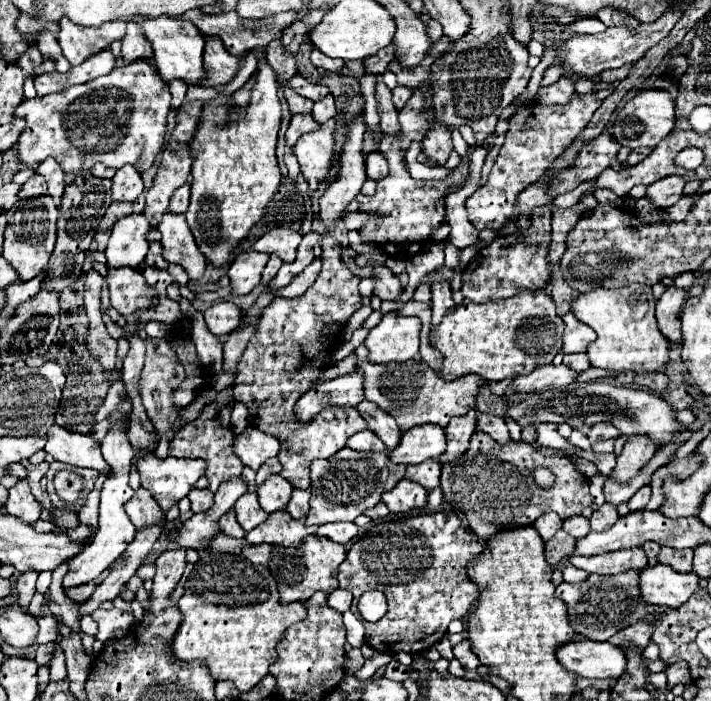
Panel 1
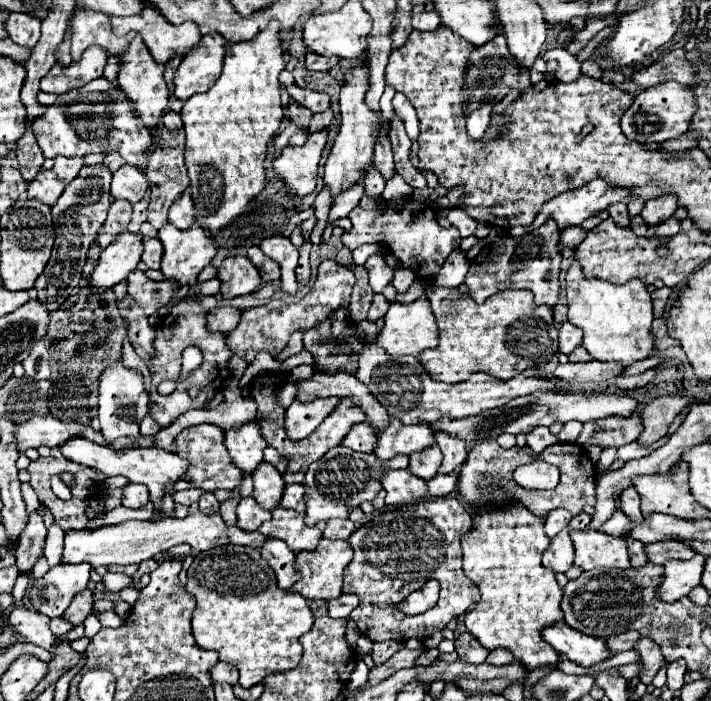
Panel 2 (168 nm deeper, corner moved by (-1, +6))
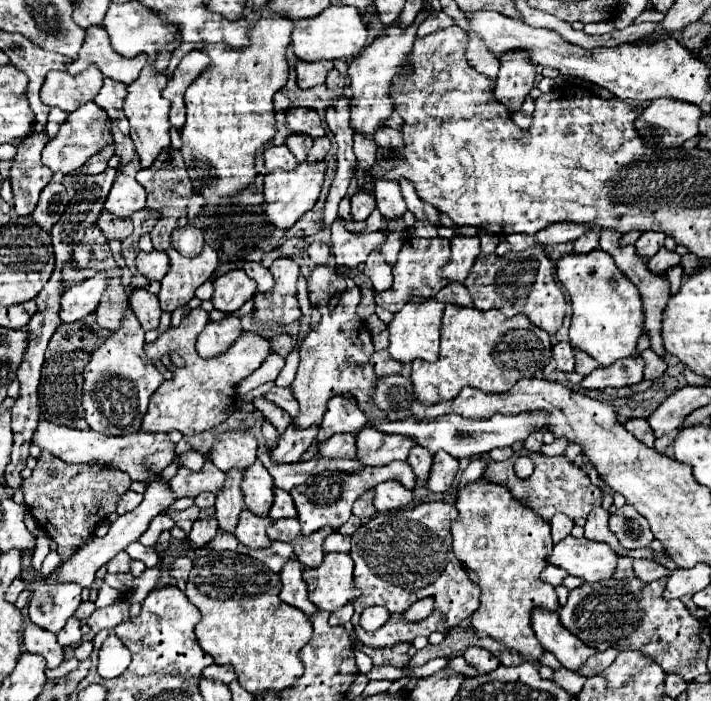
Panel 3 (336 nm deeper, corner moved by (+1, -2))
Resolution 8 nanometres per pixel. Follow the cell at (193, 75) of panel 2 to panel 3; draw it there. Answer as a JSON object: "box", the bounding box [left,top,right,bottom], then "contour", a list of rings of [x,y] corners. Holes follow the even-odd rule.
{"box":[163,50,209,130],"contour":[[[193,50],[189,54],[183,56],[183,60],[179,62],[179,66],[175,68],[171,80],[167,82],[163,96],[167,100],[171,100],[171,112],[169,112],[169,122],[181,130],[181,126],[185,124],[185,102],[183,102],[183,94],[187,90],[187,86],[191,82],[197,80],[199,74],[203,74],[209,68],[209,54],[205,54],[203,50]]]}

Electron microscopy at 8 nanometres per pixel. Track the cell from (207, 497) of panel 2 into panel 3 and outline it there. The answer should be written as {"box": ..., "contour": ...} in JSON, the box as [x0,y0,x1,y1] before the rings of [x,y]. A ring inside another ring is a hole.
{"box":[189,516,219,548],"contour":[[[215,516],[199,518],[199,520],[193,524],[191,532],[189,532],[189,540],[195,542],[195,544],[193,544],[195,548],[201,548],[201,546],[205,546],[205,544],[217,534],[217,530],[219,530],[219,526],[217,526]]]}

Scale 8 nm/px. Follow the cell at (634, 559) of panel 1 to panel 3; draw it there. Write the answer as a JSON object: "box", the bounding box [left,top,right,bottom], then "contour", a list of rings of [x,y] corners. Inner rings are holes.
{"box":[547,536,619,582],"contour":[[[569,536],[555,544],[547,562],[567,570],[571,576],[577,576],[585,582],[597,582],[613,576],[617,558],[619,556],[605,542]]]}

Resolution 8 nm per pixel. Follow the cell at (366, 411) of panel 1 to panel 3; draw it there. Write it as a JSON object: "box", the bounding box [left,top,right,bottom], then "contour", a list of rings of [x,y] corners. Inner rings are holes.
{"box":[265,386,299,418],"contour":[[[273,386],[273,388],[265,394],[265,398],[269,398],[271,402],[275,402],[279,408],[283,408],[291,418],[297,418],[297,414],[299,414],[299,404],[297,404],[291,388]]]}

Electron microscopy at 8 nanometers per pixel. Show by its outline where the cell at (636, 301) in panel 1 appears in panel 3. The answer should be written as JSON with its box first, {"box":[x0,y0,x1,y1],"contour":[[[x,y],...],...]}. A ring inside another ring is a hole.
{"box":[557,250,645,368],"contour":[[[591,250],[589,254],[565,254],[557,262],[557,278],[567,288],[573,306],[573,320],[569,328],[571,344],[587,352],[603,368],[609,368],[615,360],[635,356],[637,340],[643,336],[645,312],[639,290],[627,276],[623,276],[613,258],[603,250]]]}

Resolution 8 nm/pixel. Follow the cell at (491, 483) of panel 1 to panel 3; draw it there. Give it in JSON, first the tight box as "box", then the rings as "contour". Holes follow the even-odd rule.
{"box":[483,452,601,520],"contour":[[[539,452],[537,456],[533,456],[533,460],[535,460],[535,470],[527,480],[519,480],[515,476],[515,470],[513,470],[515,456],[509,460],[503,460],[503,462],[489,460],[489,464],[483,472],[483,478],[489,478],[489,482],[495,482],[495,484],[509,488],[509,492],[513,494],[515,500],[529,506],[543,520],[551,520],[557,512],[563,512],[573,520],[587,518],[587,514],[595,506],[601,504],[601,490],[595,484],[591,484],[589,476],[579,466],[569,462],[563,454],[561,456],[545,456]]]}

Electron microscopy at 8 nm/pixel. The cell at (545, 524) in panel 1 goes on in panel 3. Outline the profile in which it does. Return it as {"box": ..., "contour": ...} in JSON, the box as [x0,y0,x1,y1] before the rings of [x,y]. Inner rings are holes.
{"box":[549,514,573,542],"contour":[[[555,514],[555,516],[549,520],[549,524],[551,524],[553,542],[559,542],[559,540],[563,540],[565,536],[569,536],[569,532],[571,532],[571,528],[573,528],[573,520],[567,518],[565,514]]]}

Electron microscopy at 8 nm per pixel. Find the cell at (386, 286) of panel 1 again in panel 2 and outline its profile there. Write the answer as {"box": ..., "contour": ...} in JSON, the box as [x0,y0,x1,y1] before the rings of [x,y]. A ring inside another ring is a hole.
{"box":[363,254,393,294],"contour":[[[381,254],[369,256],[363,266],[369,272],[369,284],[371,284],[373,292],[377,292],[377,294],[393,280],[393,268],[387,266],[387,262],[385,262],[385,258]]]}

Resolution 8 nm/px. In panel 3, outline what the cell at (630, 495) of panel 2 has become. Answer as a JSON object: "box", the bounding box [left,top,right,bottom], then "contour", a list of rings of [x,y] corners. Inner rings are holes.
{"box":[609,504,653,550],"contour":[[[625,504],[611,514],[609,528],[613,528],[613,534],[619,538],[619,544],[627,550],[647,548],[653,540],[649,524],[631,504]]]}

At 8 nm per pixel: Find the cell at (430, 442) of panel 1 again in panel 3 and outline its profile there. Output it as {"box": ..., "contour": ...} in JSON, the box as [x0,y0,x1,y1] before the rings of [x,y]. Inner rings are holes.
{"box":[357,426,417,466],"contour":[[[365,426],[357,436],[357,456],[365,466],[385,466],[393,460],[407,460],[409,450],[417,444],[409,436],[385,434]]]}

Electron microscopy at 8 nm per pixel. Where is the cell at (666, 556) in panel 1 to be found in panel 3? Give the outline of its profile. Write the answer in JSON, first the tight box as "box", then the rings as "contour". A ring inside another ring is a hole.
{"box":[633,558,671,582],"contour":[[[647,558],[633,560],[633,570],[635,570],[635,576],[641,578],[643,582],[653,582],[653,580],[659,580],[671,574],[669,568],[657,564],[655,560],[647,560]]]}

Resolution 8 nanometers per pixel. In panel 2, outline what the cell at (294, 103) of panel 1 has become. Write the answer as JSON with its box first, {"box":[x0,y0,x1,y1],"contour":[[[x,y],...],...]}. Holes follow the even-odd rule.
{"box":[289,102,311,130],"contour":[[[291,102],[289,104],[289,118],[301,128],[301,130],[305,130],[307,126],[309,126],[309,120],[311,120],[311,110],[305,110],[301,104],[295,104],[295,102]]]}

